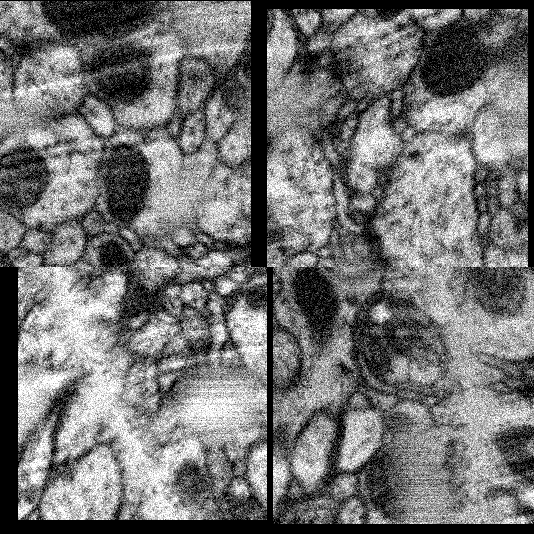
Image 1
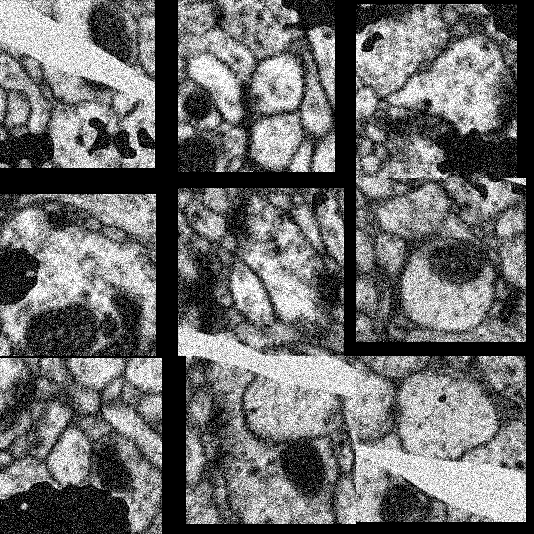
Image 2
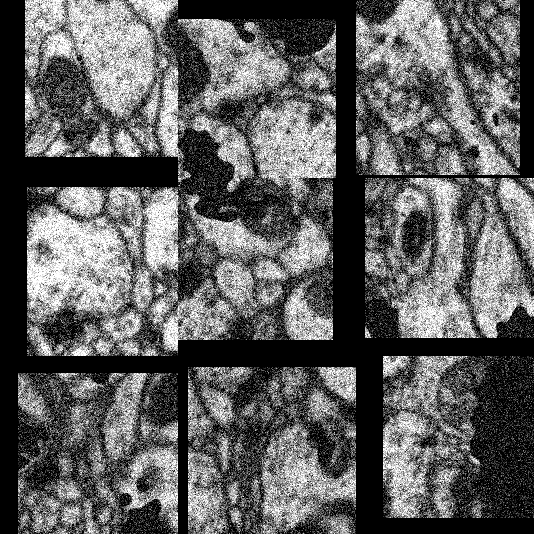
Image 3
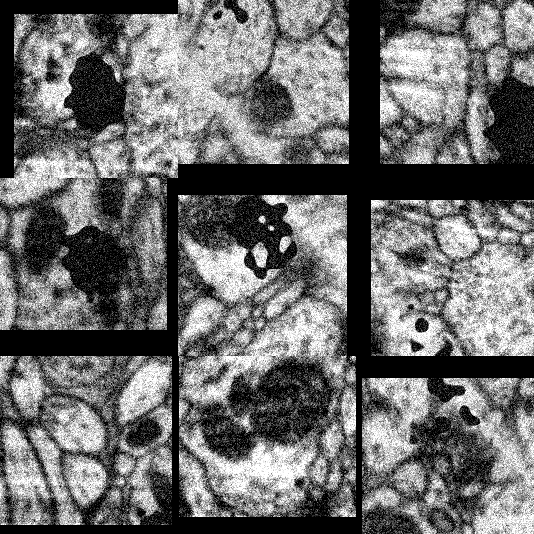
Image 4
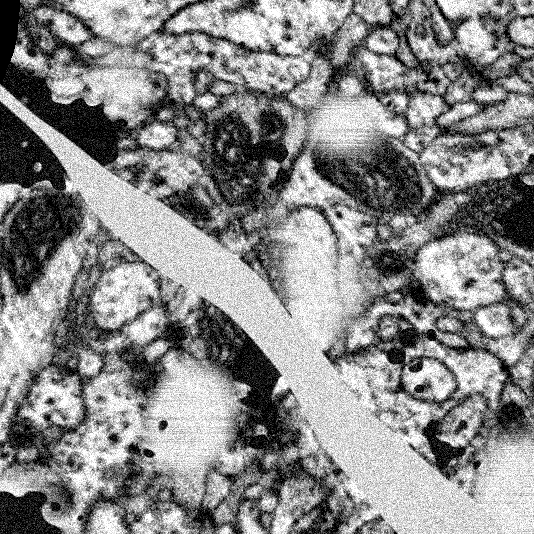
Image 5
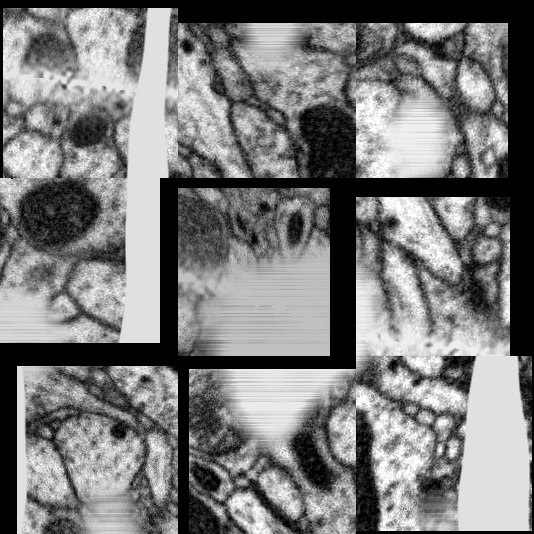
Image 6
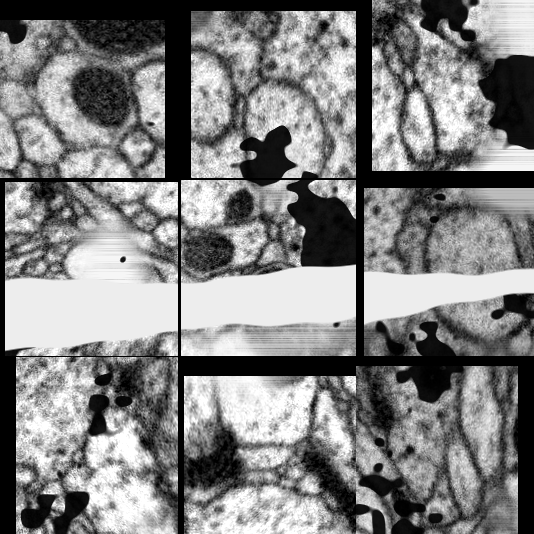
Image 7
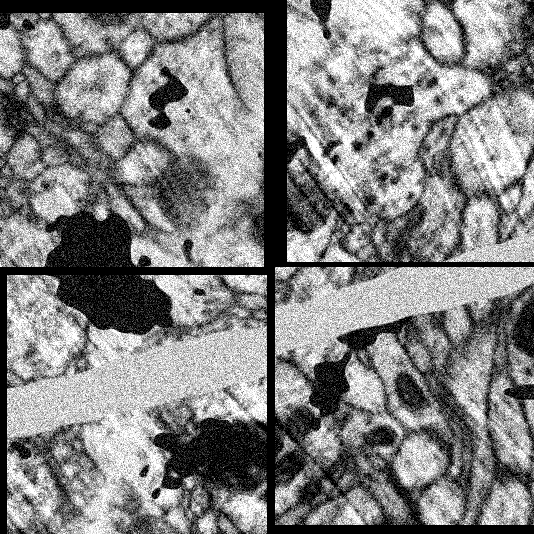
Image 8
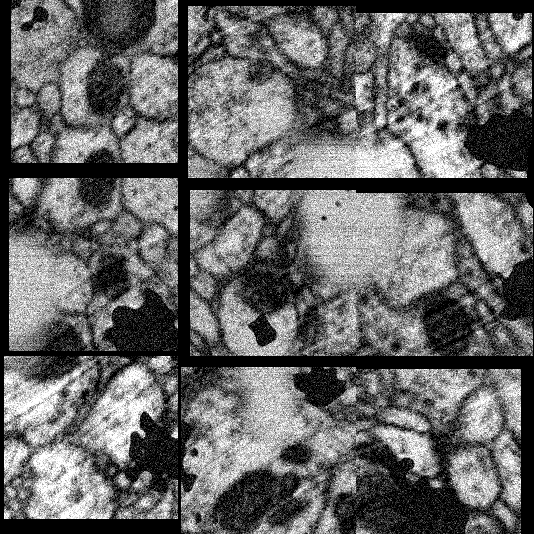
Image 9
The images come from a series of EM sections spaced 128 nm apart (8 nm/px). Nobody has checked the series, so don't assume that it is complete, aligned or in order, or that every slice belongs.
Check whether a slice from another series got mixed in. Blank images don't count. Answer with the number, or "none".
5

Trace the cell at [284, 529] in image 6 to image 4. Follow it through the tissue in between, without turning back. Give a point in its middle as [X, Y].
[146, 390]

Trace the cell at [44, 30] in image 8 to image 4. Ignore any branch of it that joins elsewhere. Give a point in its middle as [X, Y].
[482, 29]

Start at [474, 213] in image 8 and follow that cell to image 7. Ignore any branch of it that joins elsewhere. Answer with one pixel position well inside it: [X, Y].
[480, 419]

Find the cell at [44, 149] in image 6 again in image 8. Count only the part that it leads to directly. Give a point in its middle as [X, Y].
[54, 198]

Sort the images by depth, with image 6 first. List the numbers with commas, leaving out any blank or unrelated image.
6, 3, 1, 9, 2, 4, 7, 8

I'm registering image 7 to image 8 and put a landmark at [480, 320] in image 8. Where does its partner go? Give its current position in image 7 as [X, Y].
[479, 424]

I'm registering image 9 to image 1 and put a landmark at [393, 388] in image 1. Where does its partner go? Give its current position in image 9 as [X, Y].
[371, 413]

